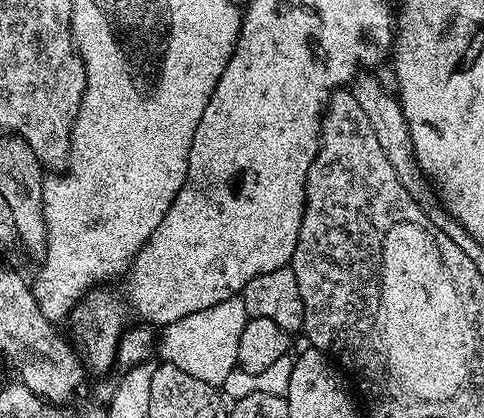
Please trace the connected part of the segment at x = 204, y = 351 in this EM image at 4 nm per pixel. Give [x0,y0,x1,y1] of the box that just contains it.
[158,301,247,389]

